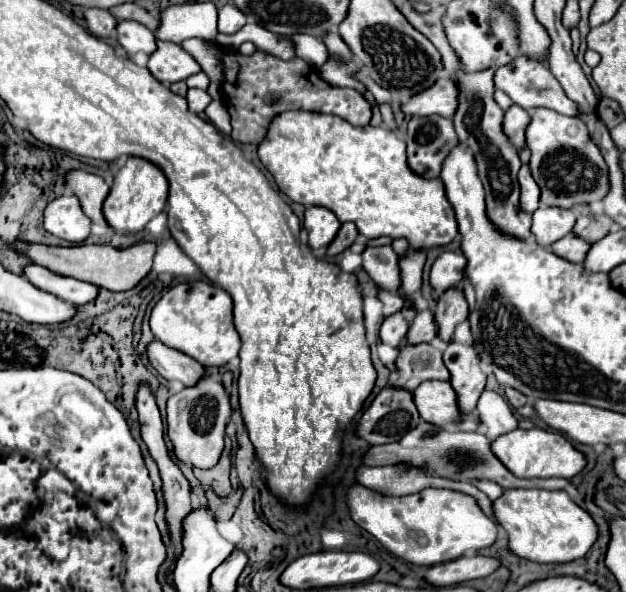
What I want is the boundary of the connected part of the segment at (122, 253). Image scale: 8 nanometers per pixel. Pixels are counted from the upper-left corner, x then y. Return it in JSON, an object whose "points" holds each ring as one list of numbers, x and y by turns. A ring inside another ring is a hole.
{"points":[[18,241,16,247,26,253,34,263,66,277,94,283,108,291,128,291,134,289,152,269,152,259,156,253,154,243,138,243,128,249,114,249,110,245,72,245,72,247,48,247,48,245,30,245]]}

